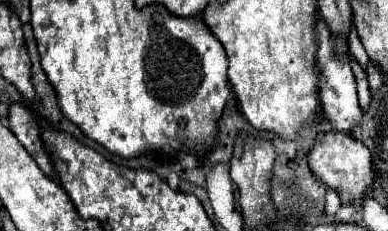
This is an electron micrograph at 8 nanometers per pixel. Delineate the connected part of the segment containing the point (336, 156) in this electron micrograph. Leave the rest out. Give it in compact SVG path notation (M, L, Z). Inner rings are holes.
M322 131L314 137L314 147L308 153L308 165L316 177L322 179L322 183L330 189L336 189L340 193L342 203L356 201L356 207L360 207L364 191L372 185L372 163L370 163L370 151L352 135L340 133L340 131Z

